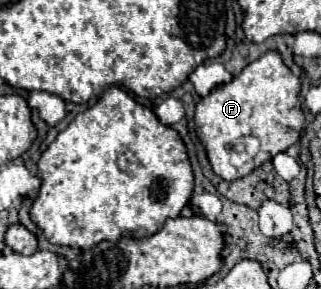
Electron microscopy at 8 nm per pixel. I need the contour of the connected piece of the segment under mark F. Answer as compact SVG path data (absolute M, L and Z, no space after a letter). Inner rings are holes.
M267 51L257 61L249 63L229 83L203 97L195 107L195 131L207 149L213 171L225 181L235 181L243 175L249 175L265 161L271 161L277 153L287 151L293 143L297 143L305 121L299 107L299 91L299 77L291 73L277 51ZM287 127L291 127L291 131L287 131ZM251 135L259 137L259 153L253 159L237 165L235 161L231 161L229 145L241 149L243 139Z

